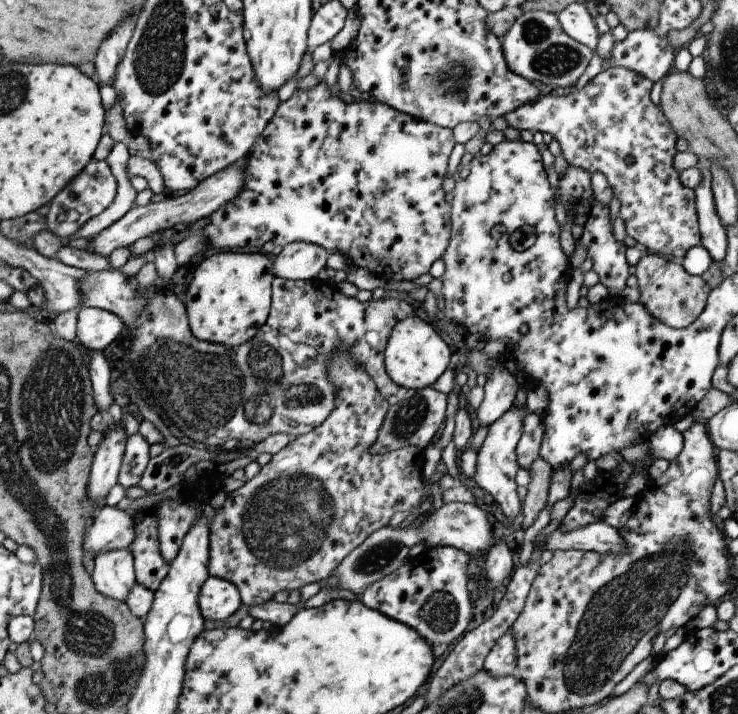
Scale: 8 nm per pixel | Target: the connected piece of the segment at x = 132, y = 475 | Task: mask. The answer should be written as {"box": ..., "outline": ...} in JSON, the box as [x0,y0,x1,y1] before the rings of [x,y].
{"box":[118,433,151,492],"outline":[[[140,433],[130,435],[128,442],[126,442],[124,460],[122,461],[118,479],[118,484],[120,484],[126,492],[138,486],[138,482],[142,480],[142,474],[144,474],[146,465],[151,459],[148,451],[149,444]]]}

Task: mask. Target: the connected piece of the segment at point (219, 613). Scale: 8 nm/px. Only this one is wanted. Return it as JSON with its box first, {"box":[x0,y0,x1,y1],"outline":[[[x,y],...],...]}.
{"box":[198,577,242,621],"outline":[[[209,577],[198,594],[200,614],[205,621],[225,621],[242,603],[240,592],[232,581],[218,577]]]}

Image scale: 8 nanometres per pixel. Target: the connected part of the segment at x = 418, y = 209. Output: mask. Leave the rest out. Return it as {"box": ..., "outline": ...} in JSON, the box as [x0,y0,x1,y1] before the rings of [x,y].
{"box":[202,82,455,281],"outline":[[[325,82],[318,83],[310,90],[297,89],[286,101],[281,101],[274,116],[262,130],[254,142],[250,152],[243,159],[246,166],[246,184],[234,200],[218,208],[208,216],[208,224],[202,230],[206,237],[207,248],[244,248],[256,246],[263,248],[266,242],[274,242],[278,246],[304,241],[322,246],[329,255],[341,252],[356,262],[356,267],[365,268],[379,277],[390,280],[414,281],[428,273],[430,266],[441,258],[450,240],[450,203],[445,199],[443,189],[444,176],[447,174],[448,157],[455,146],[454,132],[450,128],[442,128],[424,120],[418,120],[408,114],[394,110],[382,102],[370,102],[355,98],[346,103],[336,94],[334,89],[328,88]]]}

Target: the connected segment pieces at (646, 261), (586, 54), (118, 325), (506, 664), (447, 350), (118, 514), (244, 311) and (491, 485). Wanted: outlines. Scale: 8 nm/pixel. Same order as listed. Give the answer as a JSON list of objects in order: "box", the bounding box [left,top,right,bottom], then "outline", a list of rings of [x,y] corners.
[{"box":[636,254,711,328],"outline":[[[646,254],[636,265],[639,302],[656,320],[672,328],[686,328],[696,320],[706,306],[711,288],[701,276],[692,276],[676,260],[668,260],[661,255]]]},{"box":[501,11,594,87],"outline":[[[546,11],[522,12],[501,40],[508,68],[530,82],[542,82],[558,87],[574,86],[584,74],[594,51],[568,36],[556,14]]]},{"box":[76,307,123,351],"outline":[[[84,307],[77,316],[76,342],[82,348],[103,351],[120,336],[123,320],[98,307]]]},{"box":[483,632,517,678],"outline":[[[506,632],[502,638],[498,638],[496,646],[490,649],[486,657],[483,669],[492,674],[494,678],[502,678],[516,673],[517,665],[516,640],[511,632]]]},{"box":[384,313,454,390],"outline":[[[422,313],[408,316],[392,328],[388,344],[384,348],[385,369],[388,376],[401,386],[402,390],[430,388],[448,370],[454,348],[447,344],[434,328],[435,325]]]},{"box":[83,505,134,560],"outline":[[[104,505],[97,511],[91,524],[86,530],[83,539],[83,554],[91,553],[93,560],[102,552],[128,549],[134,538],[134,518],[128,514],[128,510],[118,510],[116,507]]]},{"box":[186,252,275,348],"outline":[[[218,252],[194,269],[186,292],[189,329],[201,341],[236,348],[251,338],[267,321],[271,284],[275,278],[272,256],[267,253]]]},{"box":[474,404,530,520],"outline":[[[526,404],[522,408],[518,406],[512,406],[508,412],[505,412],[489,426],[488,434],[483,444],[478,449],[478,462],[476,462],[476,474],[474,474],[474,480],[480,488],[483,488],[492,495],[492,498],[501,506],[504,514],[511,520],[517,519],[522,514],[522,502],[518,498],[516,493],[516,482],[514,477],[521,466],[516,460],[516,447],[520,438],[522,438],[522,432],[524,432],[524,416],[530,414]]]}]

